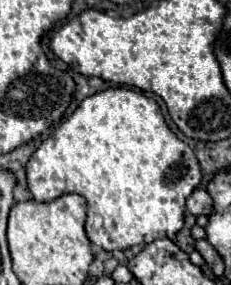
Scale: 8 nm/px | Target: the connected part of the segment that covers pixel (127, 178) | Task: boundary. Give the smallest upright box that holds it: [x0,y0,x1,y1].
[26,88,202,250]

